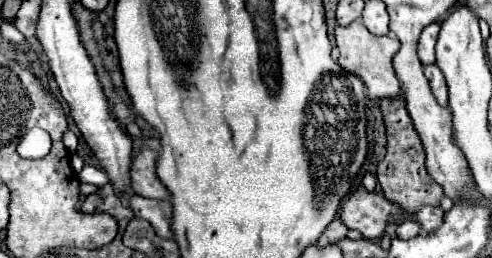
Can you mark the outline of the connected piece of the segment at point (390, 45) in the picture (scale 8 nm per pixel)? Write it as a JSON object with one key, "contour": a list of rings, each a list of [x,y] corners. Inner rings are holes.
{"contour":[[[356,20],[354,24],[350,24],[346,28],[342,28],[342,26],[336,28],[336,44],[338,44],[338,50],[340,50],[338,64],[346,72],[358,76],[366,84],[368,98],[386,98],[386,96],[394,98],[394,96],[402,94],[402,90],[398,86],[398,78],[396,78],[394,68],[392,68],[392,58],[400,48],[398,40],[388,38],[388,36],[382,36],[382,38],[372,36],[366,30],[366,26],[360,20]]]}

